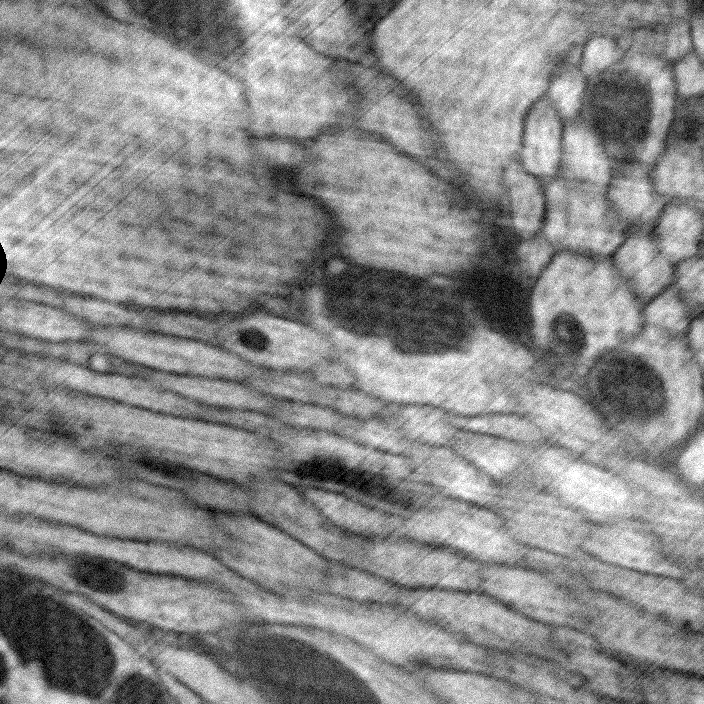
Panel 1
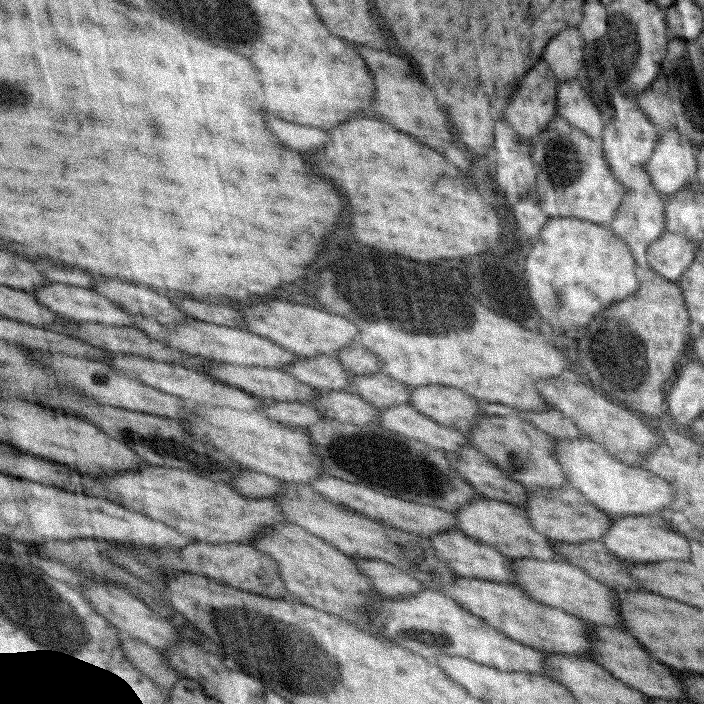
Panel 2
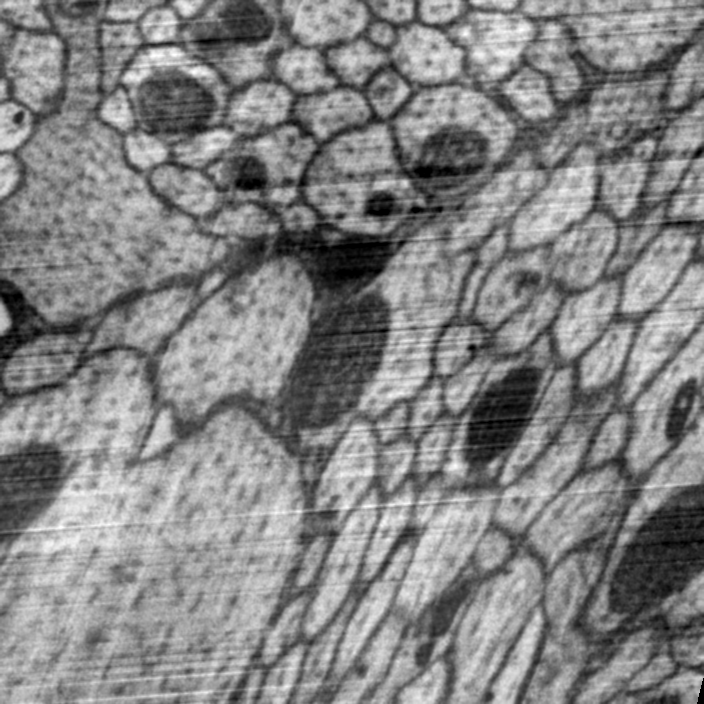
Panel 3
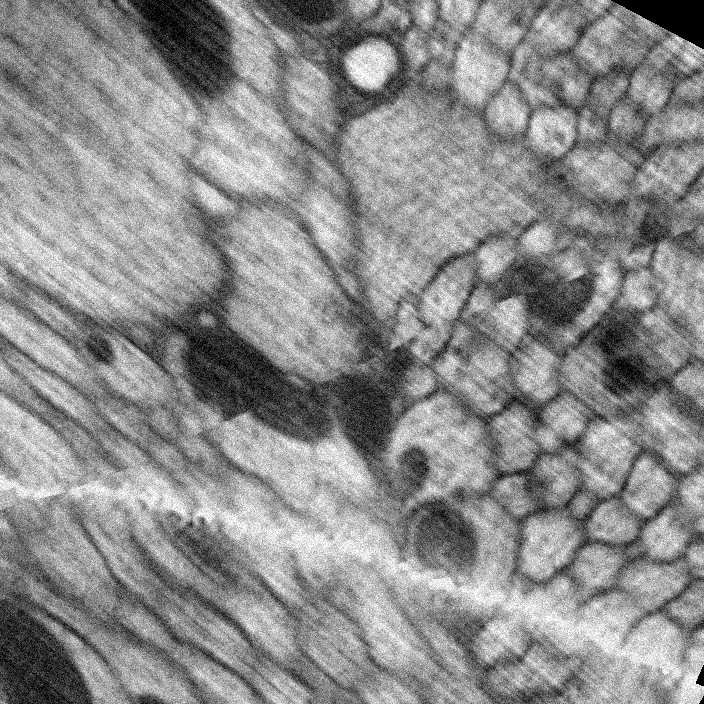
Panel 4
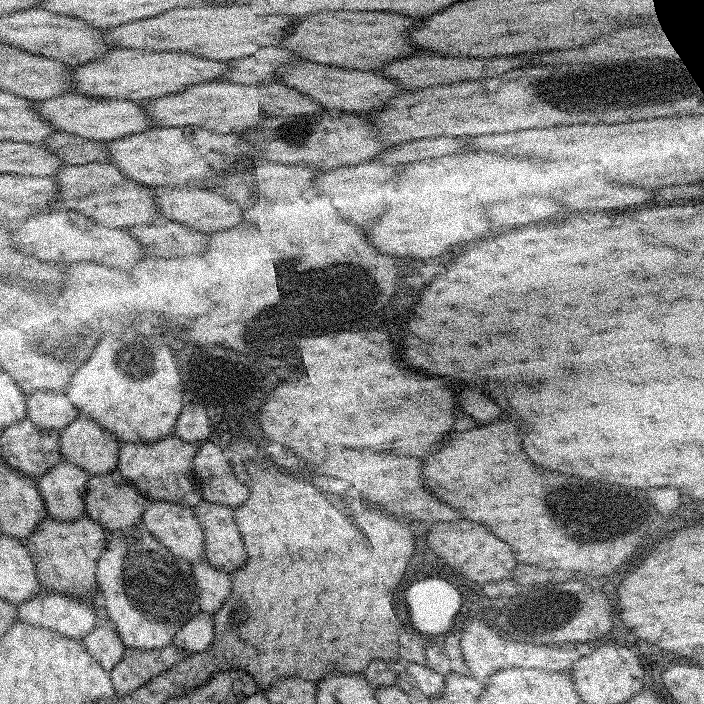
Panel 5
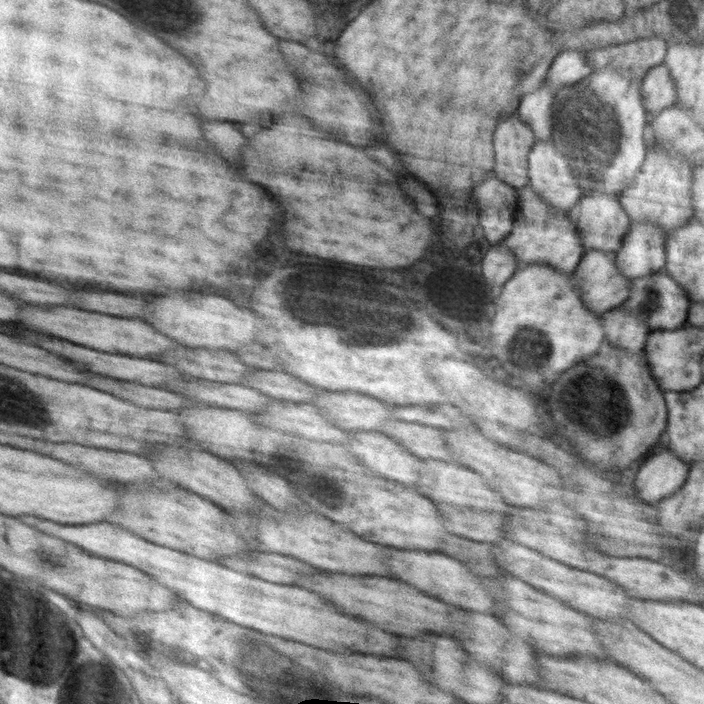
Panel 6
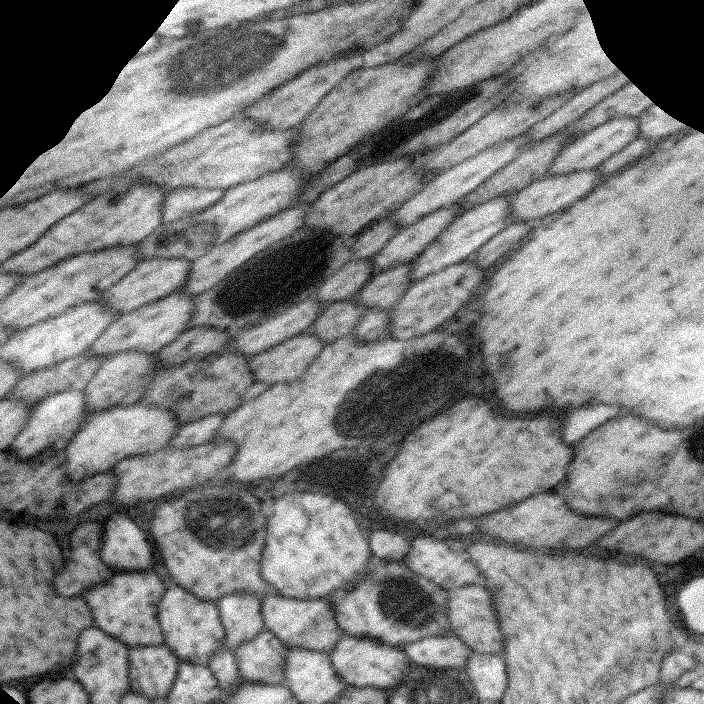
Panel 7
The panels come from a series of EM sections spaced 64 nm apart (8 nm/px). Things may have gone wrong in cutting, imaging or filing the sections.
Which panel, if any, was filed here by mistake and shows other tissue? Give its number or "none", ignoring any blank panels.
none

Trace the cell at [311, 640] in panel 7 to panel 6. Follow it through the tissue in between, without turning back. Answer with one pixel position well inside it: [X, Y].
[603, 286]

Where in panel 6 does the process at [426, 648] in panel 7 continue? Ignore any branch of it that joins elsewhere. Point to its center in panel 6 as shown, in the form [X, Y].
[551, 177]

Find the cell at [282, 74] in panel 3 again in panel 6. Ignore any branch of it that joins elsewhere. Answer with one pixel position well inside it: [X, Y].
[644, 253]

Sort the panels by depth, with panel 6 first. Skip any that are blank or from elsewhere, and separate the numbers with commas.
6, 5, 1, 4, 3, 2, 7

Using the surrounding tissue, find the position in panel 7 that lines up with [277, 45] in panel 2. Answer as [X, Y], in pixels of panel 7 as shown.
[677, 457]

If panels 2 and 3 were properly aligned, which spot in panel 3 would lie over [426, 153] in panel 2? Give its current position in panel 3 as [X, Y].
[208, 303]

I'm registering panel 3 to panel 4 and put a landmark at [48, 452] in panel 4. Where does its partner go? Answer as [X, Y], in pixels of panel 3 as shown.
[438, 544]

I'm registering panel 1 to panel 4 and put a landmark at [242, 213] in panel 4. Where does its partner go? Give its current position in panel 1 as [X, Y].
[322, 155]

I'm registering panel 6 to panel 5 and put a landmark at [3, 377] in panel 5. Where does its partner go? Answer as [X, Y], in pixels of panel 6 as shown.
[661, 373]

